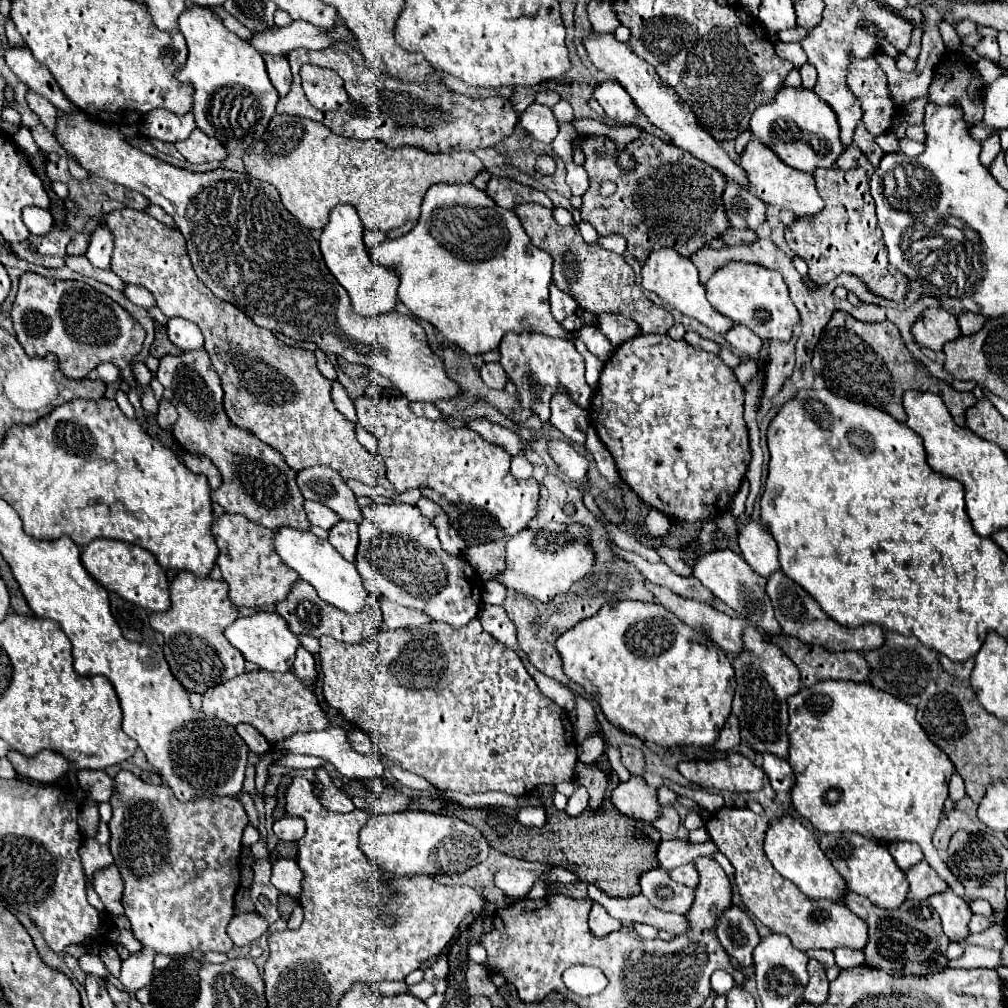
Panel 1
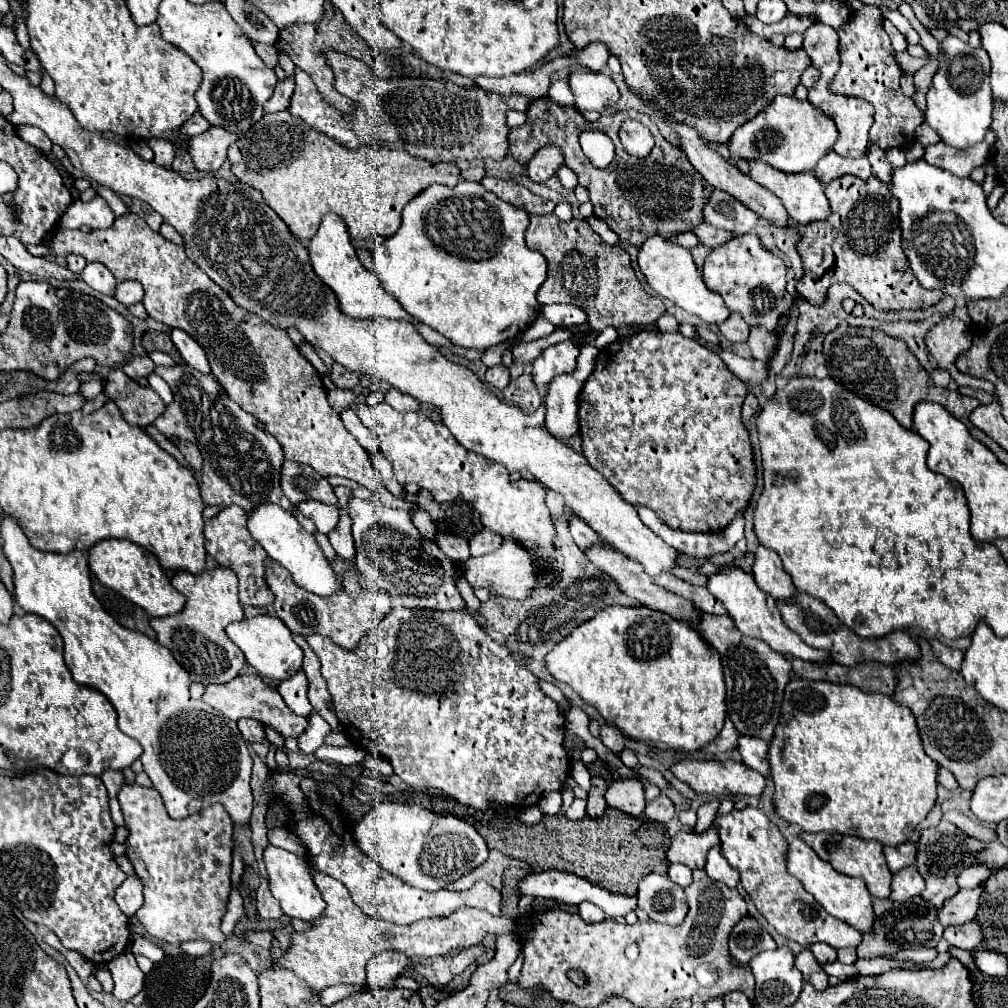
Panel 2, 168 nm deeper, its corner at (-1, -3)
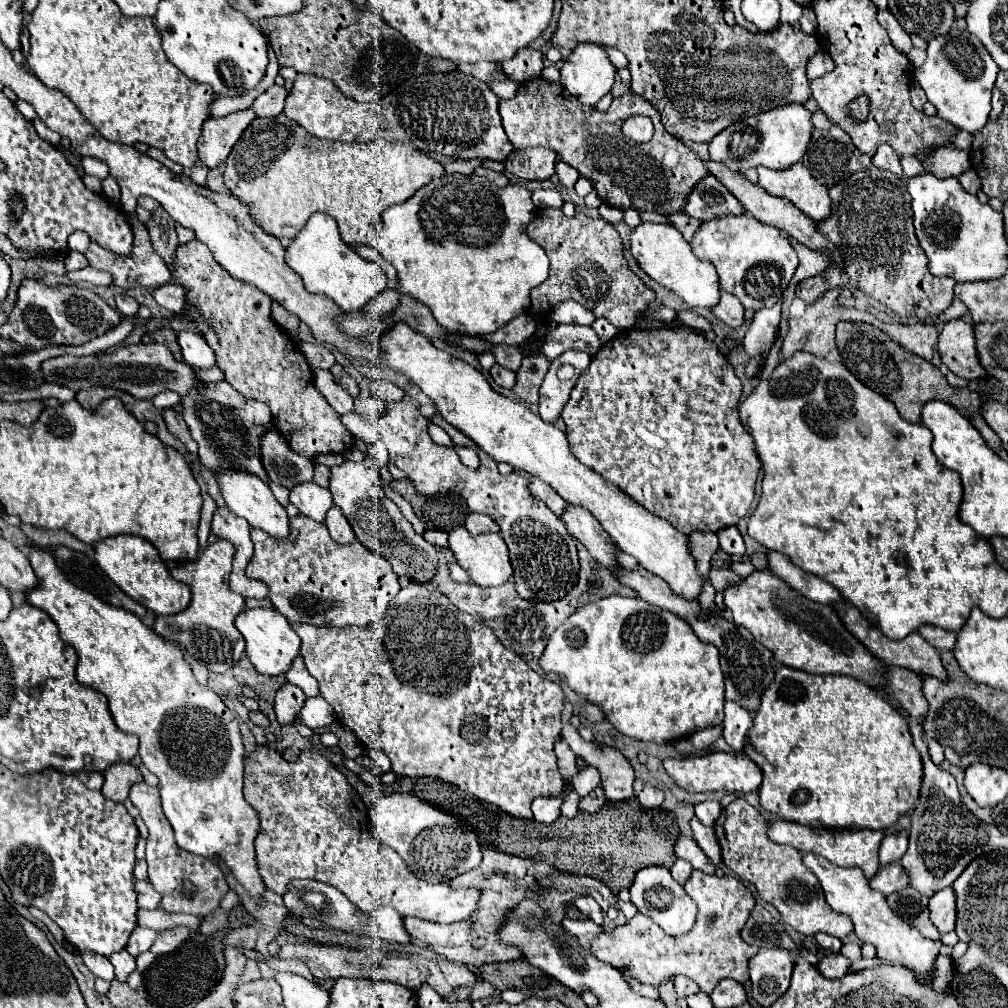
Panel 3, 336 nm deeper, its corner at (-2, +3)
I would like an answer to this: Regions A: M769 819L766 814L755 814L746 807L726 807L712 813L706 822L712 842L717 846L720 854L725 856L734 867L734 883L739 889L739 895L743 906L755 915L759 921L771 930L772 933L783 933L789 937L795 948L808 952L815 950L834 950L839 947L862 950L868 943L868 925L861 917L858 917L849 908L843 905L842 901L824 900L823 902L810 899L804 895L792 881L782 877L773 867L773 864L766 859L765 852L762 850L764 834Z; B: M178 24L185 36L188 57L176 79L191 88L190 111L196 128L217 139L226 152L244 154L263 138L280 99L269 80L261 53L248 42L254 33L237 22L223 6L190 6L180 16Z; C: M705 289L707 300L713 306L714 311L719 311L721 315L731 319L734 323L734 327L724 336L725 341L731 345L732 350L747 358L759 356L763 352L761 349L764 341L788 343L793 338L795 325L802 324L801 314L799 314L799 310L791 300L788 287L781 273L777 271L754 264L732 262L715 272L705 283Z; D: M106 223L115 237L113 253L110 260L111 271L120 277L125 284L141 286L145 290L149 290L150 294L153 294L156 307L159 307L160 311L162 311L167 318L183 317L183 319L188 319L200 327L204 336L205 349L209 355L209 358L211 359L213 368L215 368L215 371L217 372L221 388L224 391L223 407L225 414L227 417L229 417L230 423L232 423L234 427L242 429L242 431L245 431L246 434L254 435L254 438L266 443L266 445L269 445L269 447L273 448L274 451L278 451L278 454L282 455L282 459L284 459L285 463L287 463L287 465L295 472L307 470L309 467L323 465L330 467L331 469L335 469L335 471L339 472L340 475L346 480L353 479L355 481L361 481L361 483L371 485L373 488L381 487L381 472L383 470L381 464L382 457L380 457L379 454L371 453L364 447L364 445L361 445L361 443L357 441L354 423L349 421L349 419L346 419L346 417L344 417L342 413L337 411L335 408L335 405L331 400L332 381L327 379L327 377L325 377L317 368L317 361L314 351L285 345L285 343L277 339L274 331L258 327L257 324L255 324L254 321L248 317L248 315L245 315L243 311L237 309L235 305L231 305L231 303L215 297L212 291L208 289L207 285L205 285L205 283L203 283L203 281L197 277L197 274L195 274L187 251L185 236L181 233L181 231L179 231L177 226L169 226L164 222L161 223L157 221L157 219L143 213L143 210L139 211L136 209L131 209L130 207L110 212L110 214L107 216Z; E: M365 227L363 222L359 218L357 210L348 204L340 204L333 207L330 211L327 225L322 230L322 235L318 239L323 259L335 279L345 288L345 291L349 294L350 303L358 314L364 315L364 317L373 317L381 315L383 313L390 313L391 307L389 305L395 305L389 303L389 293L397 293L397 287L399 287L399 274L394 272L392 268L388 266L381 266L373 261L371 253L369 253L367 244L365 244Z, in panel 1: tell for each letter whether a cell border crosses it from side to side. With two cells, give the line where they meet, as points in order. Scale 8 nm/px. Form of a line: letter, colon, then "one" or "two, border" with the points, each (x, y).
A: one
B: two, border (210, 8), (228, 30), (247, 40)
C: two, border (734, 324), (746, 326), (763, 341)
D: one
E: one

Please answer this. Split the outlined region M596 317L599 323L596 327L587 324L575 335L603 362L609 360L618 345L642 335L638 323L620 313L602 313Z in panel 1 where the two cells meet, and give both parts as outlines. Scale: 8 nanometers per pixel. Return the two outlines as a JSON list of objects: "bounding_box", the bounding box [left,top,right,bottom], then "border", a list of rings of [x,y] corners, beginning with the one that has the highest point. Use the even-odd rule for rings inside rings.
[{"bounding_box":[596,313,642,348],"border":[[[602,313],[597,314],[598,325],[596,326],[601,334],[610,339],[615,348],[618,345],[635,339],[642,335],[642,328],[629,317],[620,315],[620,313]]]},{"bounding_box":[576,325,615,362],"border":[[[585,325],[576,331],[577,339],[581,339],[590,353],[597,356],[601,361],[607,362],[615,351],[610,339],[601,334],[597,327]]]}]

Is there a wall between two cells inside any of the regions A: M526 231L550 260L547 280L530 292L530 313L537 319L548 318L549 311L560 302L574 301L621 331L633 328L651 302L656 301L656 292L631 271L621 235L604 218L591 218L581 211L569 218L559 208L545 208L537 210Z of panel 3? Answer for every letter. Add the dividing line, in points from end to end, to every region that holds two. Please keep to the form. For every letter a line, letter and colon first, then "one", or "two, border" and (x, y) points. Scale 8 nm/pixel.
A: one

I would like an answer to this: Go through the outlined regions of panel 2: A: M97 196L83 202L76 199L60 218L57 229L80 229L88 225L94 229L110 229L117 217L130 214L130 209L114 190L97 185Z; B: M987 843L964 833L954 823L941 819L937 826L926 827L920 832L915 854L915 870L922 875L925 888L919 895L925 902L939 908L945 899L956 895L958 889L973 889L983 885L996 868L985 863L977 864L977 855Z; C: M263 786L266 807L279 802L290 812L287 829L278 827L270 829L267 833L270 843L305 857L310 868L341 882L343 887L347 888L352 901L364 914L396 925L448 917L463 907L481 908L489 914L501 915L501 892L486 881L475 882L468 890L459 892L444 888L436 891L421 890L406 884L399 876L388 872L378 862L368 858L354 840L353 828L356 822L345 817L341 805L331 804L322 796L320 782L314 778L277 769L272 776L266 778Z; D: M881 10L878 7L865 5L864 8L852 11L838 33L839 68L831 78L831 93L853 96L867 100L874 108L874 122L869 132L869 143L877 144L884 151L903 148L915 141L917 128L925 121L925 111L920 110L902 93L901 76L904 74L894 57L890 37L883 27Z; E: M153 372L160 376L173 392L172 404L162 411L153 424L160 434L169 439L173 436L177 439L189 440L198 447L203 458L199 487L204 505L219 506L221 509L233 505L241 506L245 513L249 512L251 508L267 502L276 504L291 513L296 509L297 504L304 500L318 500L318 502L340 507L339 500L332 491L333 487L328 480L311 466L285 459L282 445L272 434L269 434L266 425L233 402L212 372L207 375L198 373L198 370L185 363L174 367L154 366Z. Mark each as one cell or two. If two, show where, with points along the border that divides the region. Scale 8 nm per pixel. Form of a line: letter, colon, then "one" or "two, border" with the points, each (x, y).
A: two, border (97, 195), (100, 195), (105, 200), (117, 216)
B: two, border (976, 864), (966, 867), (956, 877), (956, 883), (959, 888)
C: two, border (286, 829), (305, 849), (305, 856)
D: one
E: two, border (285, 459), (281, 463), (279, 470), (280, 489), (295, 506)

